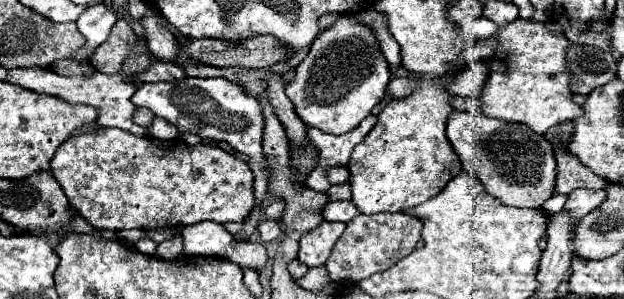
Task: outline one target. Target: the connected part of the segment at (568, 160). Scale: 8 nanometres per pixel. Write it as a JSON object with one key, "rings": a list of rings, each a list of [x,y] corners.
{"rings":[[[555,139],[553,143],[557,145],[557,149],[555,149],[555,157],[557,157],[557,181],[555,181],[557,185],[555,187],[557,189],[555,189],[555,193],[569,195],[571,191],[575,191],[579,187],[587,187],[587,189],[607,187],[605,179],[595,175],[589,167],[581,165],[581,161],[577,161],[577,157],[567,151],[567,141]]]}

